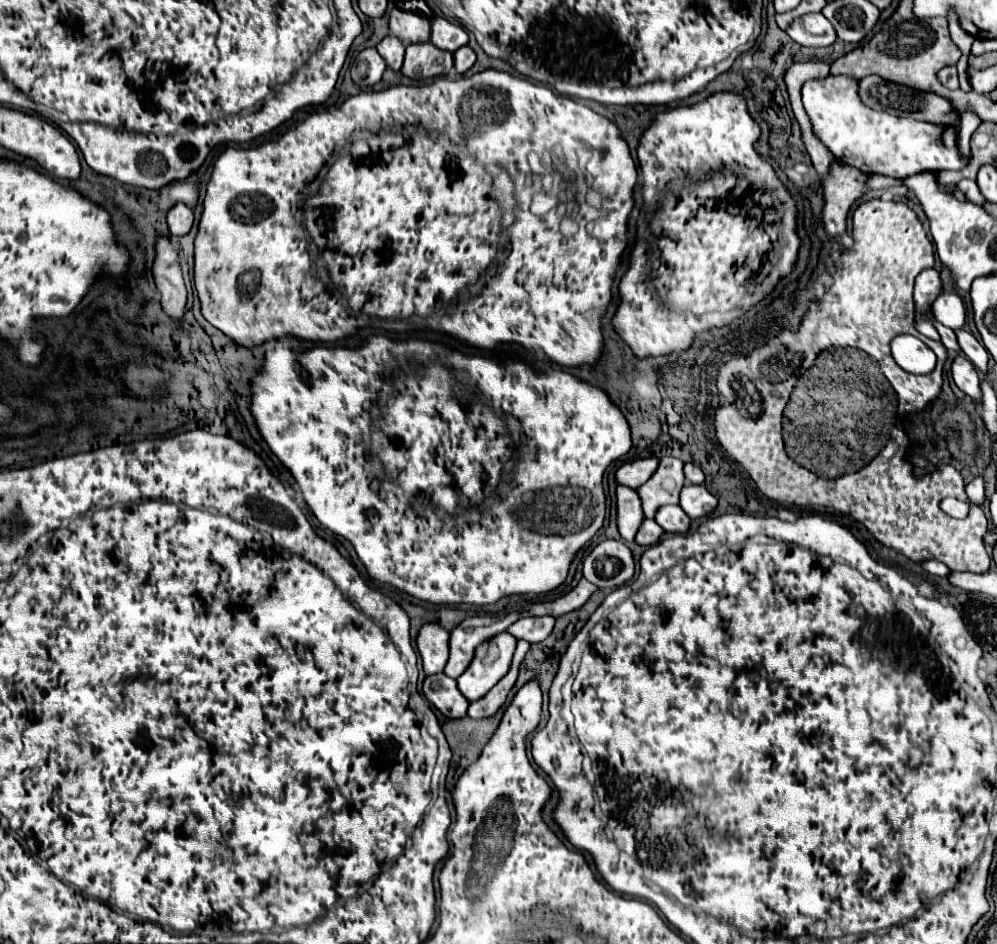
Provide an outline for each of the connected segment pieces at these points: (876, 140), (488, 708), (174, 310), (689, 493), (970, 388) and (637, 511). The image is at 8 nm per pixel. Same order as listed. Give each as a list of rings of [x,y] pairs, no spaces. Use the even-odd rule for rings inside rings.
[[[829,74],[827,78],[807,80],[803,84],[803,106],[817,138],[833,152],[833,156],[865,174],[907,178],[919,172],[963,170],[969,164],[969,158],[959,150],[959,138],[953,126],[875,112],[861,102],[857,78]]]
[[[521,640],[517,642],[517,650],[515,650],[515,656],[513,656],[513,662],[511,662],[511,670],[481,700],[469,704],[469,716],[471,718],[475,718],[475,720],[489,718],[489,716],[493,716],[505,704],[511,688],[515,686],[515,680],[517,680],[517,674],[519,674],[519,666],[521,666],[529,646],[531,646],[529,642],[521,642]]]
[[[159,238],[153,274],[155,274],[157,288],[161,292],[161,308],[169,318],[181,322],[185,314],[187,290],[183,284],[183,276],[177,264],[177,258],[179,254],[175,246],[171,244],[171,238]]]
[[[687,482],[681,490],[679,506],[685,510],[689,518],[701,518],[709,516],[717,508],[717,498],[705,486],[695,486]]]
[[[957,356],[953,360],[951,372],[953,372],[953,380],[959,386],[959,390],[963,390],[973,400],[981,398],[981,380],[979,380],[979,374],[977,374],[975,366],[965,356]]]
[[[617,486],[617,526],[621,538],[625,542],[633,542],[643,520],[645,514],[637,490],[631,490],[629,486]]]

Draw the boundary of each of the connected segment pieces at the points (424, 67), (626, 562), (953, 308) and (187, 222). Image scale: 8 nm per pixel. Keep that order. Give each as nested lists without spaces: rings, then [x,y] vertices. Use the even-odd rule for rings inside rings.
[[[425,42],[425,44],[409,44],[405,48],[401,74],[411,80],[423,80],[447,76],[451,68],[453,68],[453,54],[437,50],[431,42]]]
[[[603,540],[583,560],[583,576],[599,588],[617,588],[633,578],[631,550],[619,540]]]
[[[941,294],[933,305],[933,314],[943,326],[951,330],[961,330],[967,322],[965,304],[957,294]]]
[[[175,204],[167,214],[167,226],[171,236],[185,236],[189,234],[193,224],[193,210],[185,204]]]

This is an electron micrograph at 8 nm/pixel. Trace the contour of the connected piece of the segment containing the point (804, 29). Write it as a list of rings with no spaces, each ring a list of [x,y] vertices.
[[[807,14],[793,20],[787,34],[801,46],[829,46],[837,40],[831,22],[823,14]]]

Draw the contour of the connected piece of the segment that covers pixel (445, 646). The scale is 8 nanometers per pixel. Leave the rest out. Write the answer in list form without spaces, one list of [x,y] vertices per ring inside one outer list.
[[[425,624],[415,640],[427,676],[443,672],[449,656],[449,632],[439,624]]]

